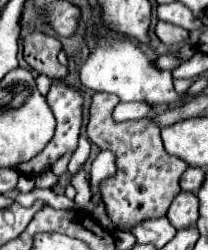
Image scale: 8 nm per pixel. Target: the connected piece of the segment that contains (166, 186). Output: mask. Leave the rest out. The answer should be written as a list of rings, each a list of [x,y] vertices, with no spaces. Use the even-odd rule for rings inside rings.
[[[109,93],[93,95],[93,101],[89,107],[87,135],[97,147],[109,149],[117,157],[117,173],[109,179],[103,179],[99,189],[107,205],[107,215],[117,227],[127,231],[129,227],[135,227],[141,221],[159,219],[167,213],[171,201],[181,191],[179,179],[187,169],[187,163],[165,151],[159,129],[153,125],[151,119],[115,123],[111,113],[117,103],[119,99],[115,95],[109,95]]]

